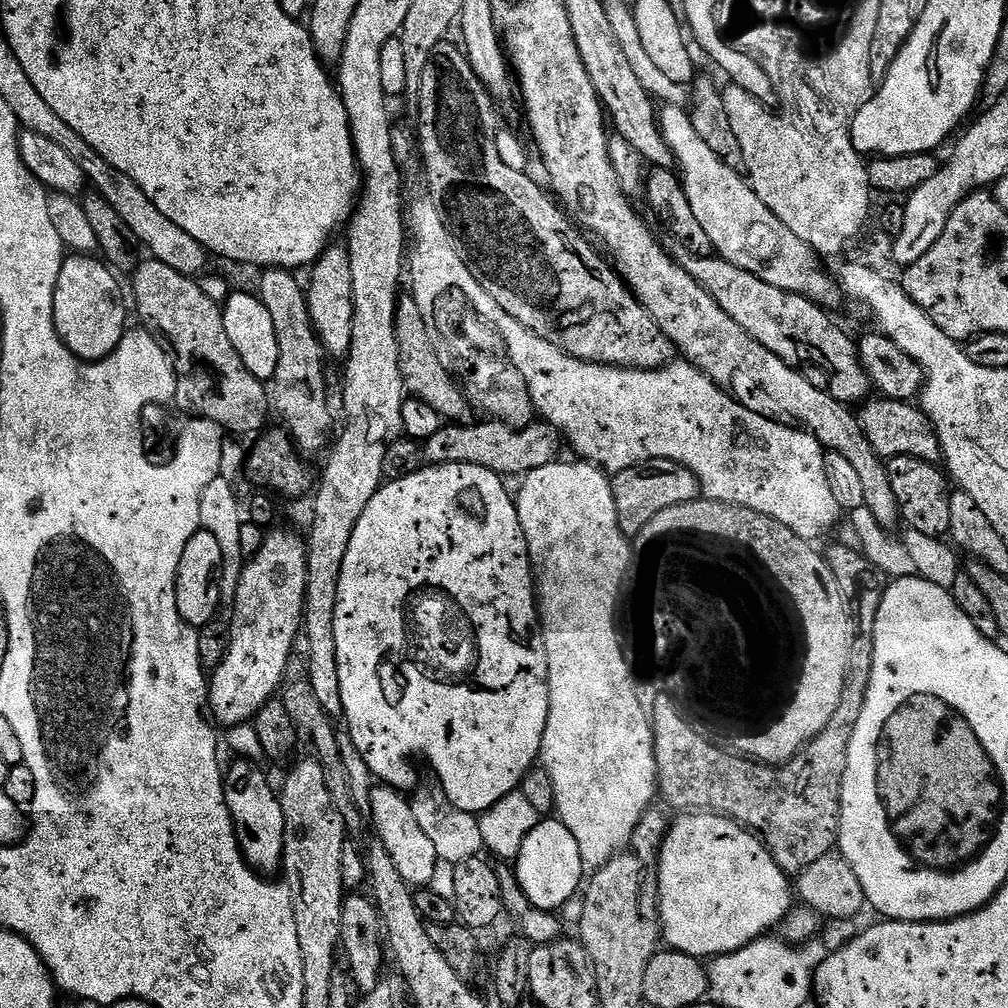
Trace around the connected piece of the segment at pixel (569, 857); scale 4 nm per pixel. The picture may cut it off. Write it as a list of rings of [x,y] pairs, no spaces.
[[[558,818],[541,819],[534,830],[526,834],[522,850],[514,857],[514,871],[533,906],[551,913],[563,909],[567,900],[581,891],[586,880],[582,854],[578,854],[578,842],[574,842],[574,834],[570,834]]]

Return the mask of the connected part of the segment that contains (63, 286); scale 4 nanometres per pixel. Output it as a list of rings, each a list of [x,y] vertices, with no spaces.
[[[72,254],[58,274],[54,294],[54,326],[60,341],[85,362],[105,360],[116,349],[126,331],[126,292],[120,289],[117,273],[103,259],[92,254]]]

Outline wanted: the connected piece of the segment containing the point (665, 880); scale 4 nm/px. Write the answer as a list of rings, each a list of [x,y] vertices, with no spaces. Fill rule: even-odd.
[[[692,810],[687,814],[677,816],[680,817],[671,821],[669,830],[664,835],[664,840],[660,844],[660,860],[656,863],[658,886],[660,887],[660,930],[663,943],[673,952],[690,954],[697,958],[705,958],[704,956],[715,958],[742,950],[742,946],[746,946],[751,940],[759,940],[761,936],[771,933],[773,931],[772,927],[775,924],[777,927],[793,907],[794,888],[790,883],[789,873],[782,871],[778,866],[778,862],[774,862],[774,858],[768,852],[768,847],[763,840],[755,832],[745,828],[744,825],[737,824],[735,820],[730,820],[726,816],[718,816],[715,812]]]

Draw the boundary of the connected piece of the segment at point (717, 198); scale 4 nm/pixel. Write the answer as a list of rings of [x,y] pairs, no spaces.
[[[661,107],[658,112],[658,121],[660,133],[666,138],[666,146],[670,146],[676,159],[675,167],[678,169],[678,175],[683,183],[690,210],[696,219],[695,225],[706,234],[706,238],[710,238],[711,251],[719,259],[762,278],[762,282],[770,282],[770,286],[778,286],[778,290],[805,296],[807,300],[812,300],[821,306],[829,306],[828,304],[834,303],[836,296],[838,297],[837,281],[833,277],[831,280],[820,269],[819,262],[821,263],[821,261],[818,259],[817,253],[812,251],[809,244],[802,242],[798,238],[798,234],[794,234],[794,230],[790,230],[790,226],[786,226],[786,222],[782,222],[782,218],[778,218],[770,211],[766,202],[762,202],[762,198],[758,198],[758,194],[754,194],[752,185],[733,165],[718,158],[718,154],[714,154],[714,150],[710,150],[710,146],[706,146],[706,142],[702,142],[702,138],[698,138],[698,130],[694,130],[691,115],[685,109],[683,112],[680,108],[663,109]]]

